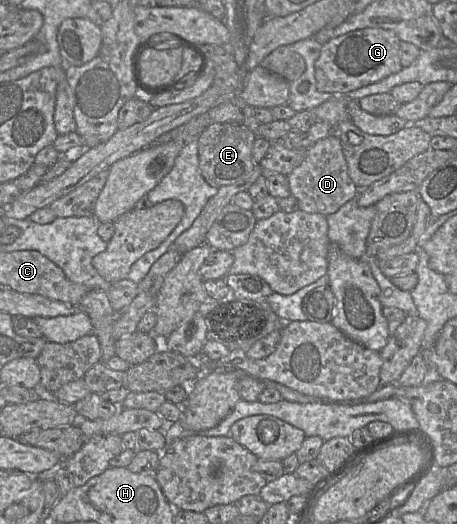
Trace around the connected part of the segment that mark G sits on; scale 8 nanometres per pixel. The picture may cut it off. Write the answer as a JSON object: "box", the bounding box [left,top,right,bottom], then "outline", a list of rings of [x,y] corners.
{"box":[315,28,402,95],"outline":[[[365,28],[337,36],[322,44],[320,56],[315,62],[316,86],[320,92],[334,95],[347,93],[378,82],[402,70],[400,39],[382,28]]]}

